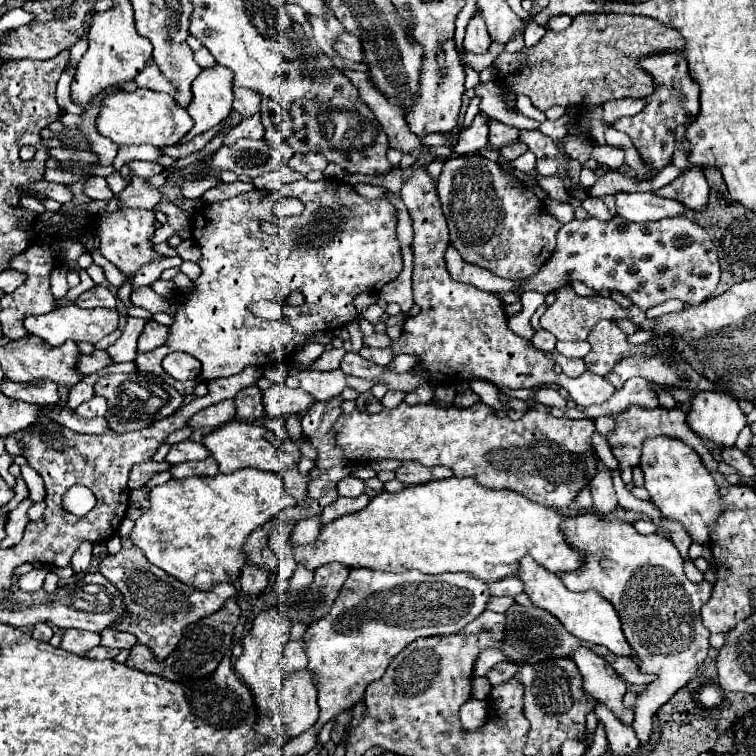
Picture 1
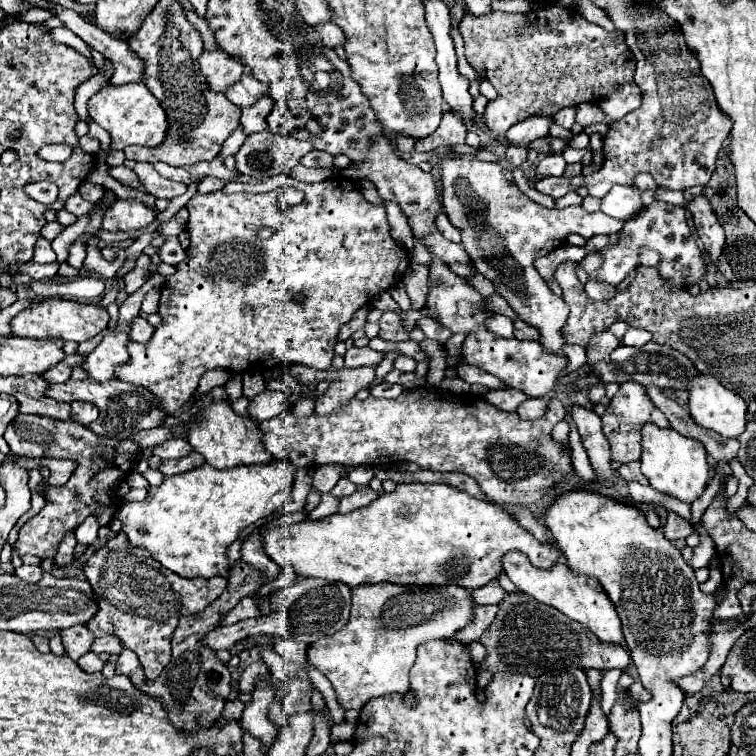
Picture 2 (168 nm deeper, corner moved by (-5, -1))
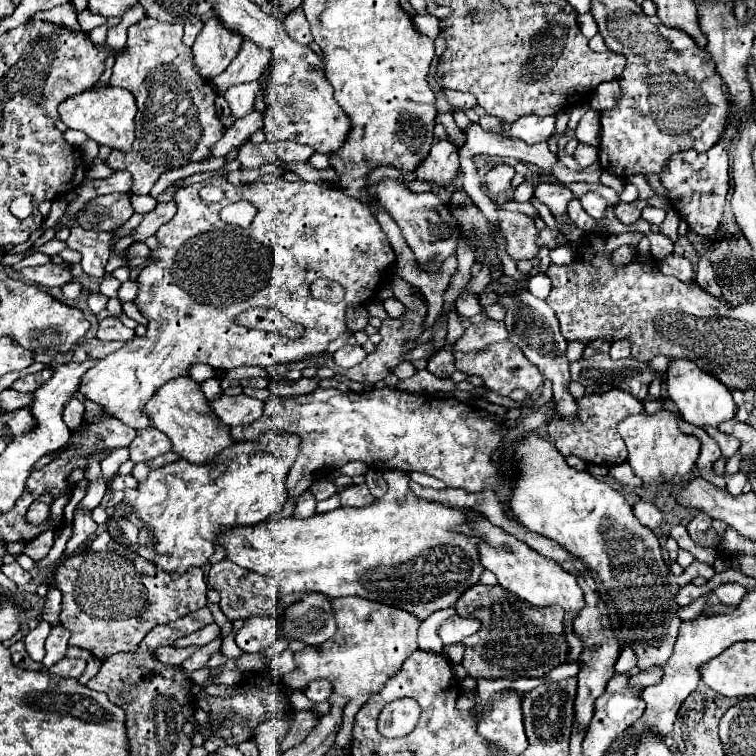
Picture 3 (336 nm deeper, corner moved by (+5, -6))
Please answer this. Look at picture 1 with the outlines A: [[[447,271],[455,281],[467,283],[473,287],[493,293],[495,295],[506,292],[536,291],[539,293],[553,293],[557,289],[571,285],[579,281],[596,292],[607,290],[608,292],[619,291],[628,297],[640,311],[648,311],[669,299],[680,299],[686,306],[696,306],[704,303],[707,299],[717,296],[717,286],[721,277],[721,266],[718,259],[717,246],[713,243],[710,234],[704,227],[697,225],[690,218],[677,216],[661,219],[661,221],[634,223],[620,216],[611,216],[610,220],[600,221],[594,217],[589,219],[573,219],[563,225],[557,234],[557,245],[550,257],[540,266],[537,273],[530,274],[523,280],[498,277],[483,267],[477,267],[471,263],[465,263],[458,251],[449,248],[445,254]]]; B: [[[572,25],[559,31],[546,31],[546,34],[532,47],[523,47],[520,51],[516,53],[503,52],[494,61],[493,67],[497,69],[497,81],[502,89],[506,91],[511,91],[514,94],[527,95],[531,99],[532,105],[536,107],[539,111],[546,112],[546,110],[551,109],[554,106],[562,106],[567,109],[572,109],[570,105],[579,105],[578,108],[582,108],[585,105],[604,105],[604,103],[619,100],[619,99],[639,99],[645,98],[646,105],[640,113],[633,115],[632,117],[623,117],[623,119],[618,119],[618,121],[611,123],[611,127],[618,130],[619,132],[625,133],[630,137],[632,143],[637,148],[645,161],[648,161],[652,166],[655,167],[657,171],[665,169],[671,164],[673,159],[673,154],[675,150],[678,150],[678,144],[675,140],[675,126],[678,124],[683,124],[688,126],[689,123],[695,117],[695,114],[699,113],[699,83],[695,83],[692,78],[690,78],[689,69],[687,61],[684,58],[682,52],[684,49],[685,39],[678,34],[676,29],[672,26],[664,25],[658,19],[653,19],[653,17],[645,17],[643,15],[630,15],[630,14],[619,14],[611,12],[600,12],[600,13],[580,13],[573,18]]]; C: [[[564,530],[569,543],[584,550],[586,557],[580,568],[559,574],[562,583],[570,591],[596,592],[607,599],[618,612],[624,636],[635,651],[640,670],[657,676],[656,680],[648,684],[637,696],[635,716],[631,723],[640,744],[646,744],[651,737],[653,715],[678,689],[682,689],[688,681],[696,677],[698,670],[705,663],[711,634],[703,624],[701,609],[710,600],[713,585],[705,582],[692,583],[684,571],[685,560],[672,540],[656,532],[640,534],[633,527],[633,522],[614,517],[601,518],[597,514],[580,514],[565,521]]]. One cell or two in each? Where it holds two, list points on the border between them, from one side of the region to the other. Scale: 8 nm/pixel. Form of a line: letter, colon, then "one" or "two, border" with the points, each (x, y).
A: one
B: two, border (681, 53), (655, 53), (644, 56), (638, 62), (653, 78), (654, 89), (645, 98)
C: one

